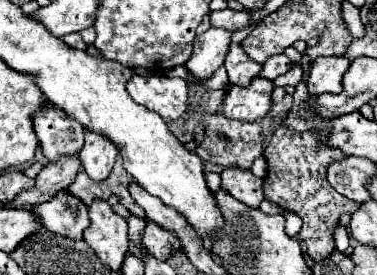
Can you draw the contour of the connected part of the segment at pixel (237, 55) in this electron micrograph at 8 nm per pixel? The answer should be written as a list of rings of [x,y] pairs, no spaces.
[[[230,44],[224,66],[228,70],[228,78],[230,84],[238,84],[238,86],[248,86],[252,78],[258,76],[258,72],[262,70],[262,66],[258,62],[254,62],[252,58],[248,58],[248,54],[242,50],[240,44]]]

